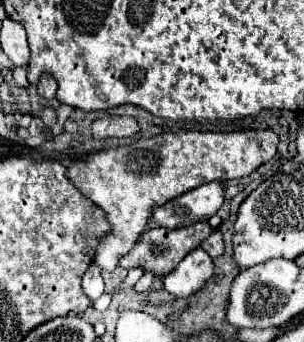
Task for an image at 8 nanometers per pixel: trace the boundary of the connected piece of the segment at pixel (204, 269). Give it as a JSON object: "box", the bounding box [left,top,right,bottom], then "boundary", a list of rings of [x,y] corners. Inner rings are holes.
{"box":[164,248,212,298],"boundary":[[[196,248],[164,278],[164,288],[172,298],[190,298],[204,288],[212,274],[212,258],[202,248]]]}

